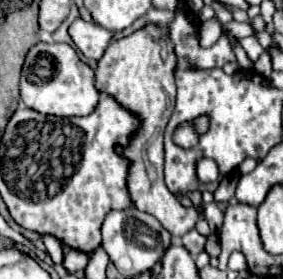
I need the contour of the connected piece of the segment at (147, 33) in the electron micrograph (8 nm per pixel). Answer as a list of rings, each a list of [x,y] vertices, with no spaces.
[[[147,24],[141,30],[115,40],[107,48],[105,56],[99,60],[95,78],[101,92],[115,96],[119,104],[141,118],[141,128],[131,144],[125,150],[119,150],[125,158],[131,160],[127,188],[135,208],[153,214],[173,234],[173,238],[181,238],[191,228],[195,228],[197,210],[195,206],[181,206],[179,200],[167,190],[163,180],[163,132],[175,108],[175,68],[177,60],[175,50],[171,48],[171,40],[167,40],[167,26]]]

